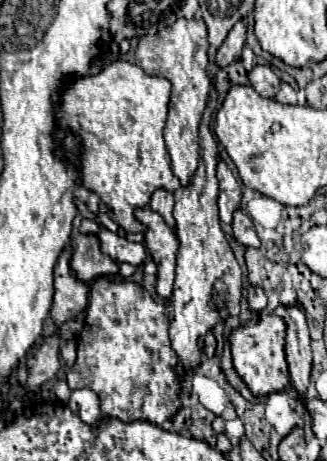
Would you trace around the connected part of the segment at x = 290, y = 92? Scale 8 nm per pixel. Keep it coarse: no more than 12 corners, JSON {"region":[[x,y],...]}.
{"region":[[280,82],[276,100],[282,104],[296,104],[296,90]]}

